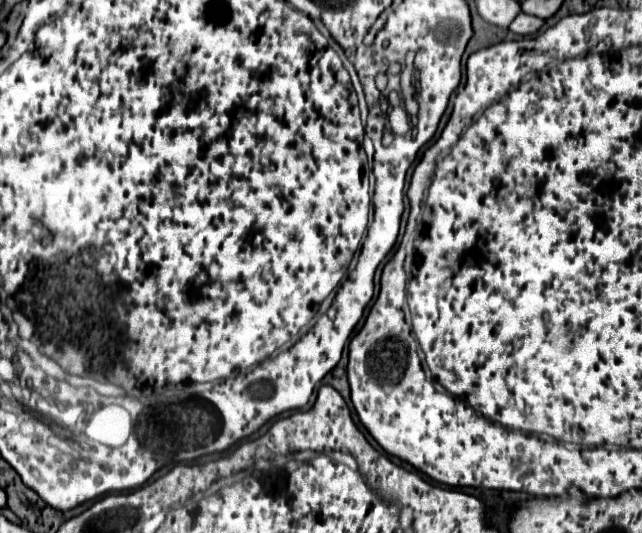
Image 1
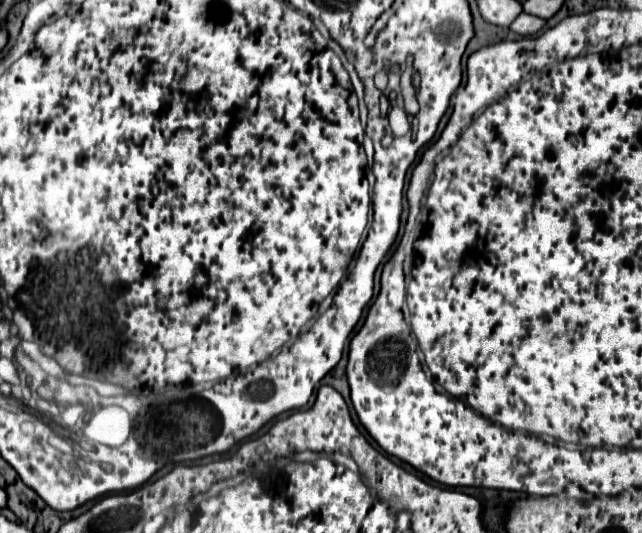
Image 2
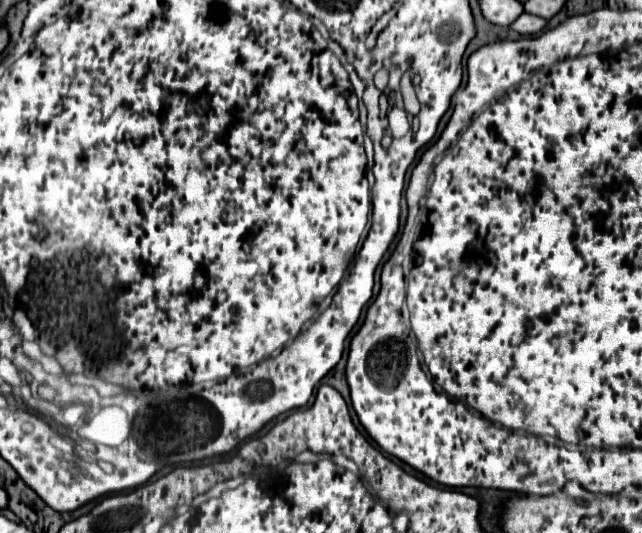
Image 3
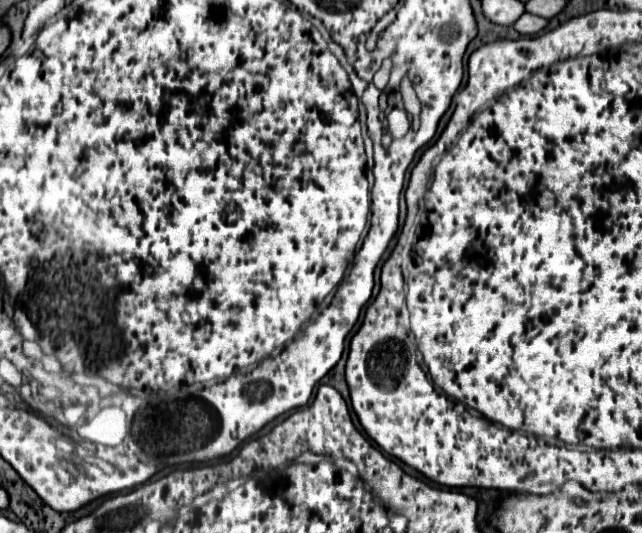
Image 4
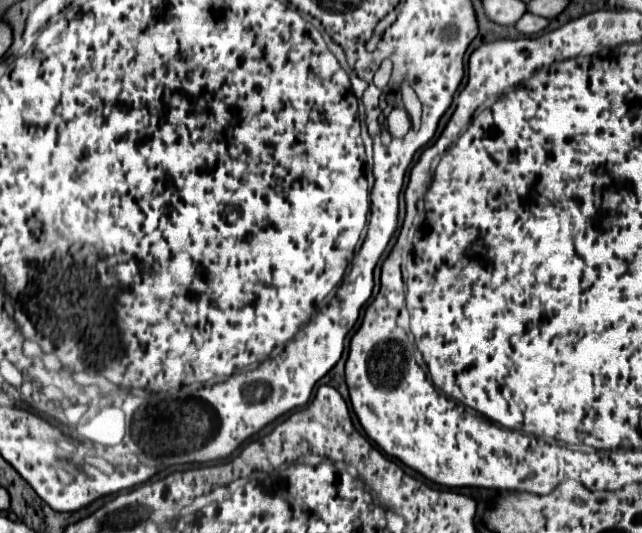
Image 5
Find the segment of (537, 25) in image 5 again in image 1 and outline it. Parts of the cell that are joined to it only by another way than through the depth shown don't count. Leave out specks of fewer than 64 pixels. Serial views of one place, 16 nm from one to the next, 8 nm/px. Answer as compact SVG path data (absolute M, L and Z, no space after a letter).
M520 14L516 16L516 20L510 24L510 30L516 32L516 34L522 34L522 36L528 36L528 34L534 34L542 28L544 20L542 18L536 18L536 16L530 16L530 14Z

